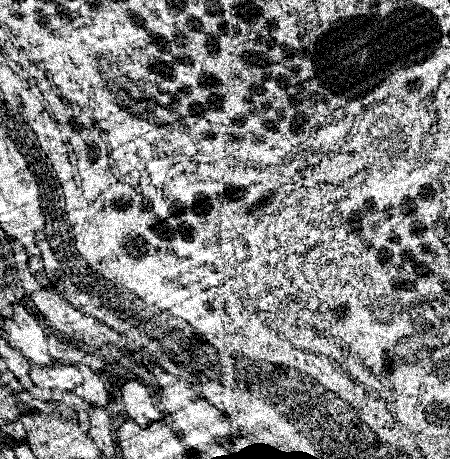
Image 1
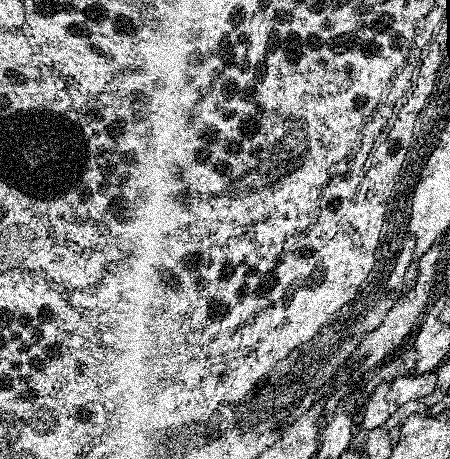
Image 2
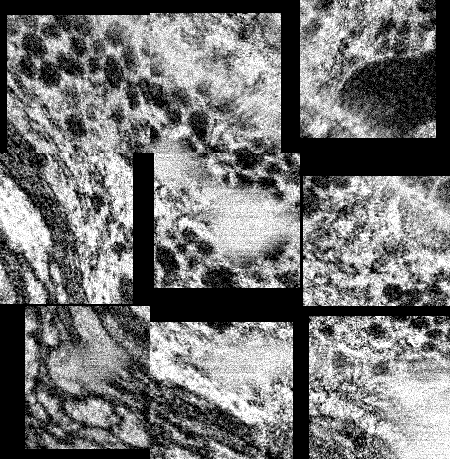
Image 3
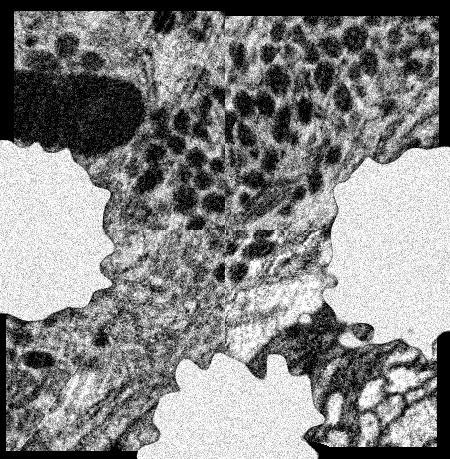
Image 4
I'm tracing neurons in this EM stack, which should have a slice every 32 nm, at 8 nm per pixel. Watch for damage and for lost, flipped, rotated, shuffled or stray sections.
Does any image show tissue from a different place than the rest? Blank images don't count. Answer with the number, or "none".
none

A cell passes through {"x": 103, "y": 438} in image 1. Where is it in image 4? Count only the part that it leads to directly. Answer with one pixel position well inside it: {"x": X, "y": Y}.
{"x": 370, "y": 429}

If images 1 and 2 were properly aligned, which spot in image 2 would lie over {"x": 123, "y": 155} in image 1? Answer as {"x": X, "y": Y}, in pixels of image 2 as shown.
{"x": 301, "y": 212}

